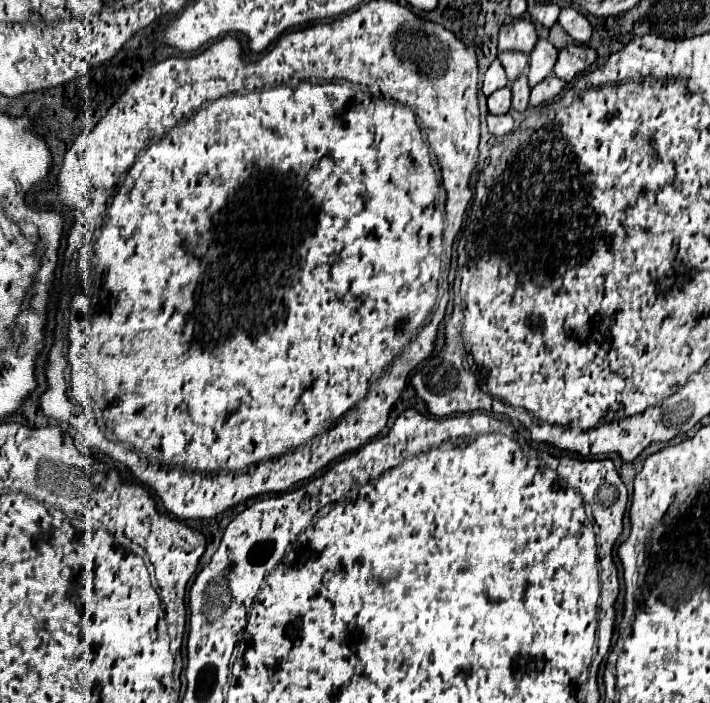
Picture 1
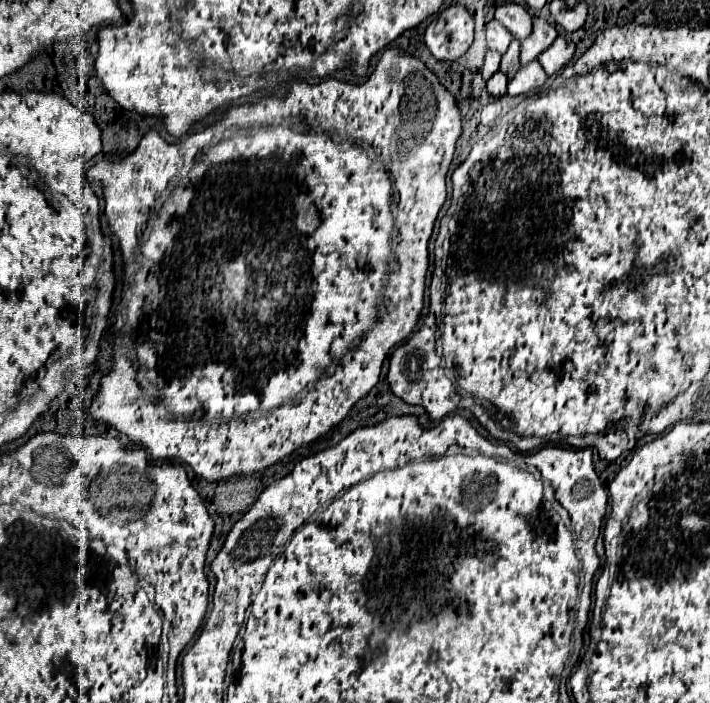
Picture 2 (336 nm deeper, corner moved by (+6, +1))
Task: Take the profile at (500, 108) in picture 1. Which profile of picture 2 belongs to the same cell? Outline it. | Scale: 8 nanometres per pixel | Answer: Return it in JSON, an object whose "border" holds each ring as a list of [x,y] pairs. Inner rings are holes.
{"border":[[[502,71],[494,73],[488,81],[488,93],[494,97],[502,97],[506,93],[506,83],[508,83],[508,79],[506,79],[506,75],[502,75]]]}

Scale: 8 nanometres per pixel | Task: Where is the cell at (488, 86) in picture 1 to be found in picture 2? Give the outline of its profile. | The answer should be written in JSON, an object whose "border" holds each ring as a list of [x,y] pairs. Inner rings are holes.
{"border":[[[488,51],[486,53],[486,59],[484,59],[484,67],[482,67],[482,77],[484,81],[488,81],[500,67],[500,55],[498,51]]]}

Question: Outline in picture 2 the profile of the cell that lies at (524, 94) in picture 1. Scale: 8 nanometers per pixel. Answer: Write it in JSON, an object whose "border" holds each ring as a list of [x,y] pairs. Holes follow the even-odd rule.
{"border":[[[512,39],[508,51],[502,55],[502,63],[500,63],[500,71],[512,79],[516,75],[516,71],[520,69],[520,61],[518,61],[518,55],[520,55],[520,41],[518,39]]]}

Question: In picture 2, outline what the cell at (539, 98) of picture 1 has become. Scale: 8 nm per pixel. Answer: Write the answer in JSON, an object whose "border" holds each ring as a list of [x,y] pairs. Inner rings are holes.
{"border":[[[538,61],[528,63],[526,67],[520,67],[520,71],[514,75],[514,79],[508,83],[508,95],[522,95],[528,93],[530,89],[536,89],[544,85],[546,73]]]}

